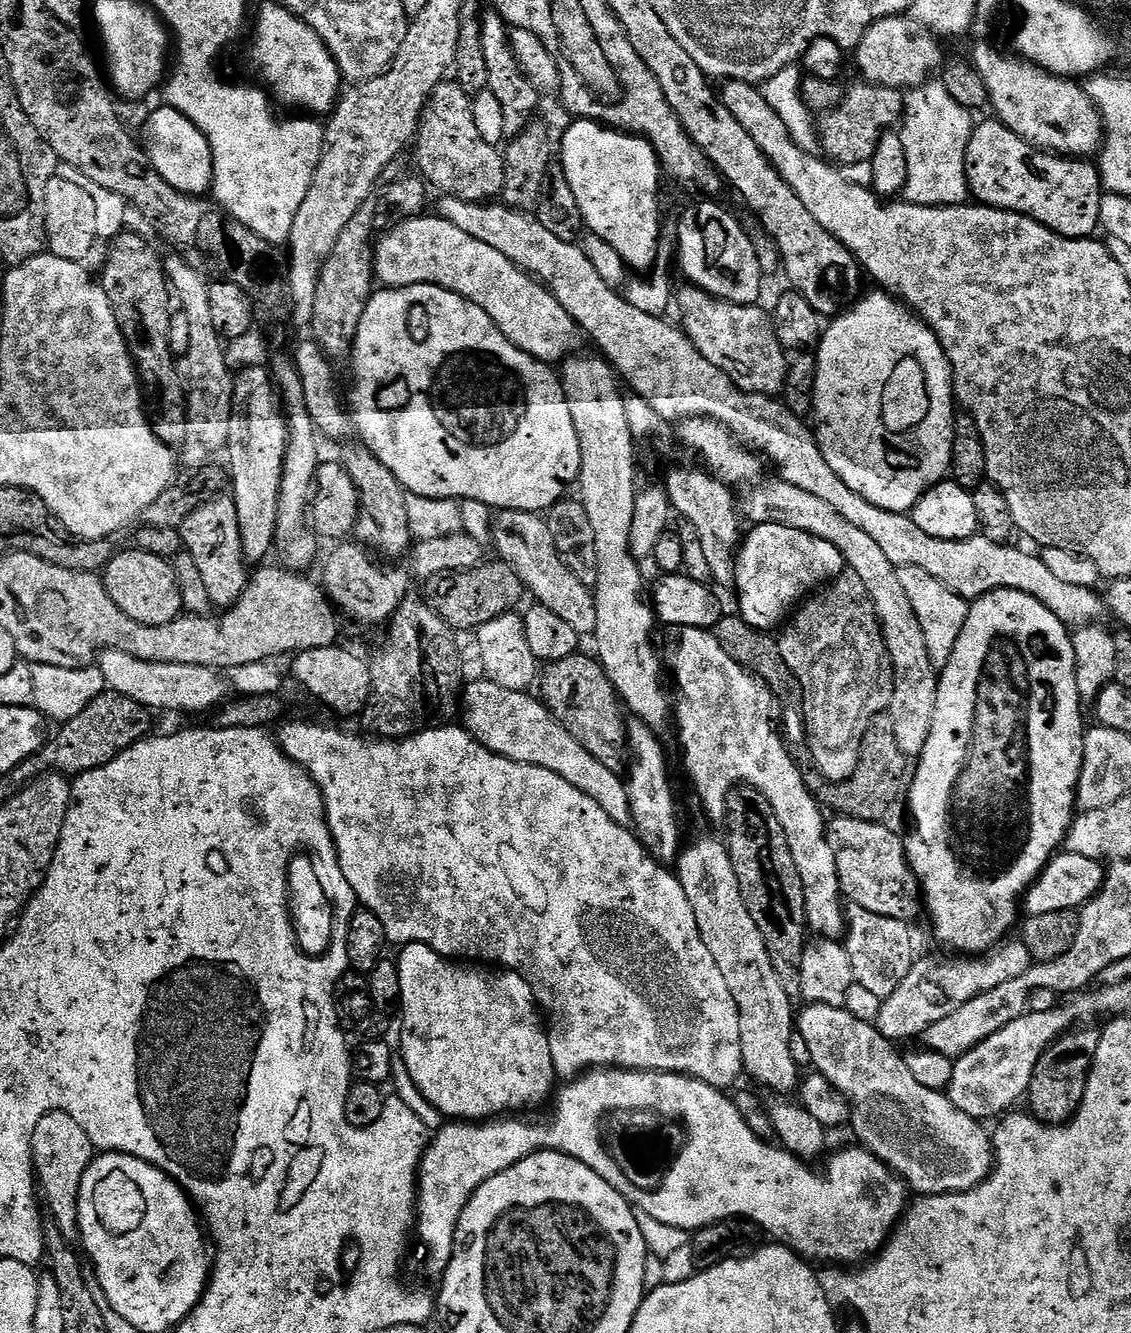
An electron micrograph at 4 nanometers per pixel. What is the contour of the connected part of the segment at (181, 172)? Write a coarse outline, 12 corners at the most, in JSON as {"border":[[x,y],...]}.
{"border":[[181,112],[152,120],[146,151],[174,190],[204,198],[216,158]]}

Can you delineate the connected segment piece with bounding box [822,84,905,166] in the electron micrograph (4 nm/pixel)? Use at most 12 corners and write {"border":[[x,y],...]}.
{"border":[[862,84],[823,135],[837,165],[869,165],[905,115],[899,89]]}

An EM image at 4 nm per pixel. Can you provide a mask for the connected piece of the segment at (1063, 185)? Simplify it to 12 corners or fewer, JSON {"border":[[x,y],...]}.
{"border":[[975,125],[968,187],[1069,240],[1095,237],[1092,162],[1035,148]]}

